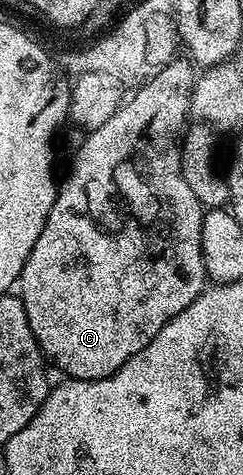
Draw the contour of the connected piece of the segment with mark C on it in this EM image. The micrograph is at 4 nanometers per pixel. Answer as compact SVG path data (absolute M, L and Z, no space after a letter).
M173 58L151 80L135 90L125 102L119 105L116 113L112 113L112 117L108 117L108 121L104 121L104 125L100 125L87 134L84 149L73 152L74 164L71 165L66 180L63 183L61 180L54 196L52 209L44 221L44 229L40 233L40 237L36 237L36 245L32 245L32 253L28 253L28 261L24 261L24 269L20 276L20 288L22 287L20 298L24 305L24 313L28 313L28 325L36 337L38 348L42 351L43 356L49 362L51 359L63 371L63 376L71 379L103 379L116 373L116 369L120 369L120 365L124 365L133 355L140 353L140 349L144 349L144 345L148 345L148 341L152 341L152 337L156 337L156 333L168 320L176 317L176 313L188 309L188 305L192 305L192 301L207 286L208 280L202 256L204 208L196 197L196 193L192 193L188 181L184 181L180 142L188 123L186 115L188 119L188 114L191 112L190 93L195 78L196 67L189 58Z

